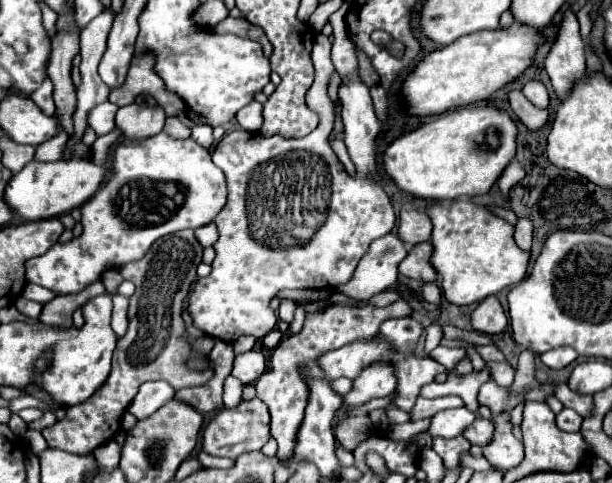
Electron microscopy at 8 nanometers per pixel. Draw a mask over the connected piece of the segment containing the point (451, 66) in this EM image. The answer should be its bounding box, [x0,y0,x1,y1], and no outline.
[403,20,543,114]

